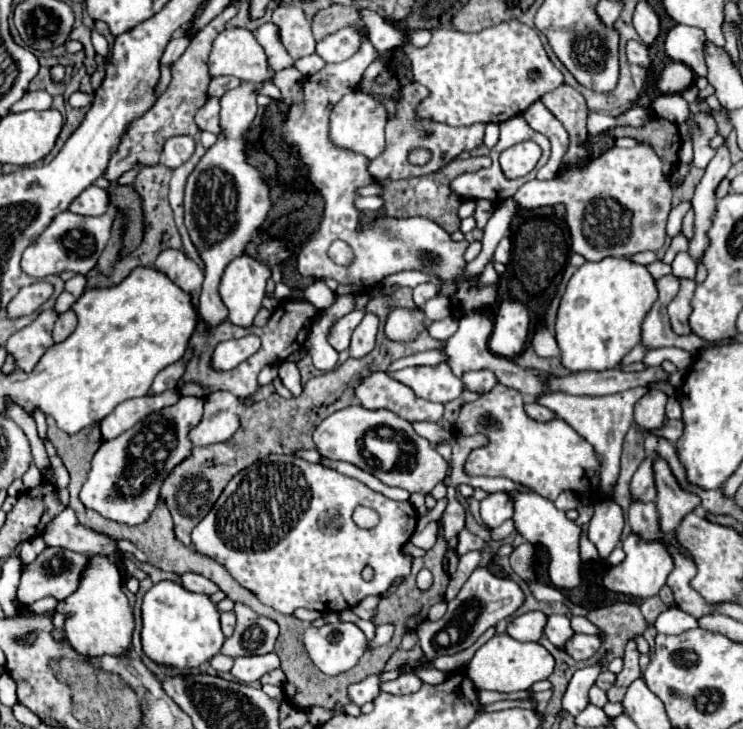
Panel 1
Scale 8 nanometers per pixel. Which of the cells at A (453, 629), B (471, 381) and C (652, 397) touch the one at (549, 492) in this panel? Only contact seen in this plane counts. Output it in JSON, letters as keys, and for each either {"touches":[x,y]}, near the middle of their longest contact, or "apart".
{"A":"apart","B":{"touches":[490,389]},"C":"apart"}

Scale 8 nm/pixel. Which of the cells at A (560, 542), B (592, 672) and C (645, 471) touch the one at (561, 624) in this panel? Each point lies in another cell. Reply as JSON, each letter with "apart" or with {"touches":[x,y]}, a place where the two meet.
{"A":"apart","B":"apart","C":"apart"}

